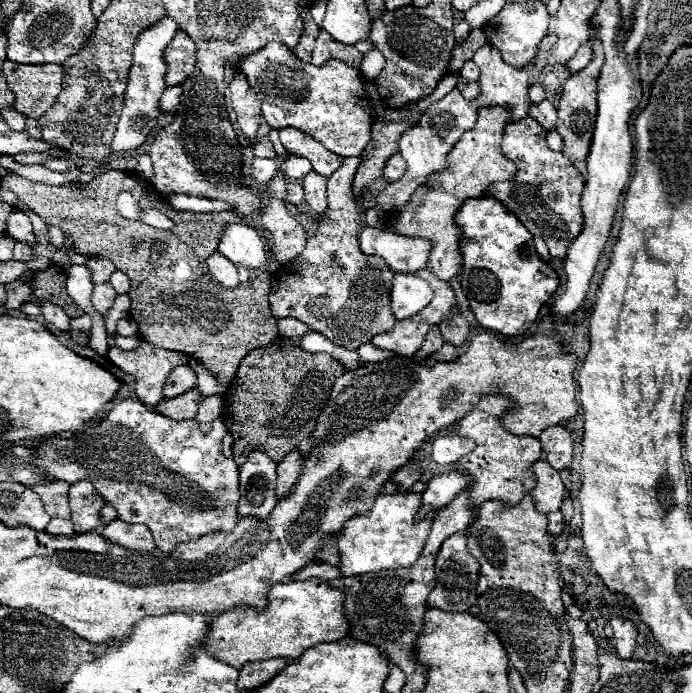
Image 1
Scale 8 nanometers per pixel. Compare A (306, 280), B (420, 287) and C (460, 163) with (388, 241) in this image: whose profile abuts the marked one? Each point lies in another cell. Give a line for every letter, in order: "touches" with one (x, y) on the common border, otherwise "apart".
A: touches (373, 255)
B: touches (406, 272)
C: touches (415, 237)

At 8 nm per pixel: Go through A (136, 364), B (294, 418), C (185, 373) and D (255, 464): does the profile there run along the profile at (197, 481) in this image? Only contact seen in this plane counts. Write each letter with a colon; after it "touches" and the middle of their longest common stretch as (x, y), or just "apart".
A: touches (143, 403)
B: touches (225, 424)
C: apart
D: touches (239, 493)

